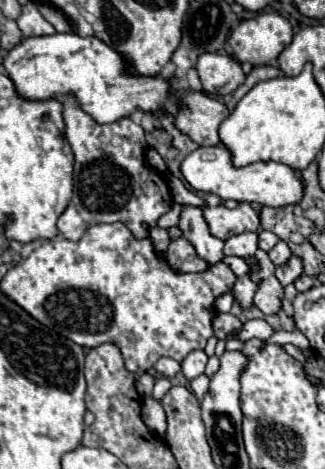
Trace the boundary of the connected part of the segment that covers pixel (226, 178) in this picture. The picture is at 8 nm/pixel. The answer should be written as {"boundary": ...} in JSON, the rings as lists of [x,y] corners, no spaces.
{"boundary":[[[225,145],[215,147],[199,147],[193,151],[193,155],[185,157],[185,163],[181,165],[181,171],[189,185],[197,191],[215,193],[221,199],[235,199],[235,201],[249,201],[269,207],[285,207],[295,205],[303,199],[303,179],[295,169],[291,169],[285,163],[267,161],[267,163],[251,163],[245,167],[235,167],[233,157]]]}

